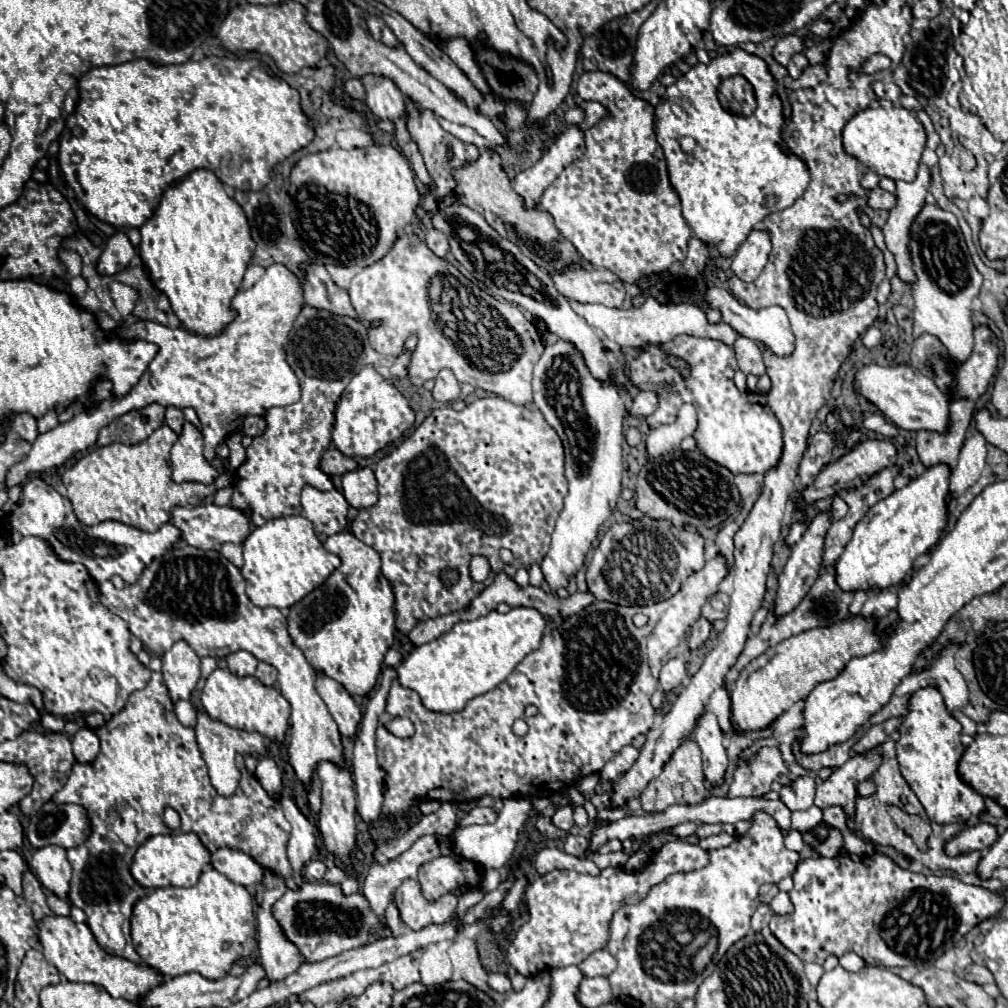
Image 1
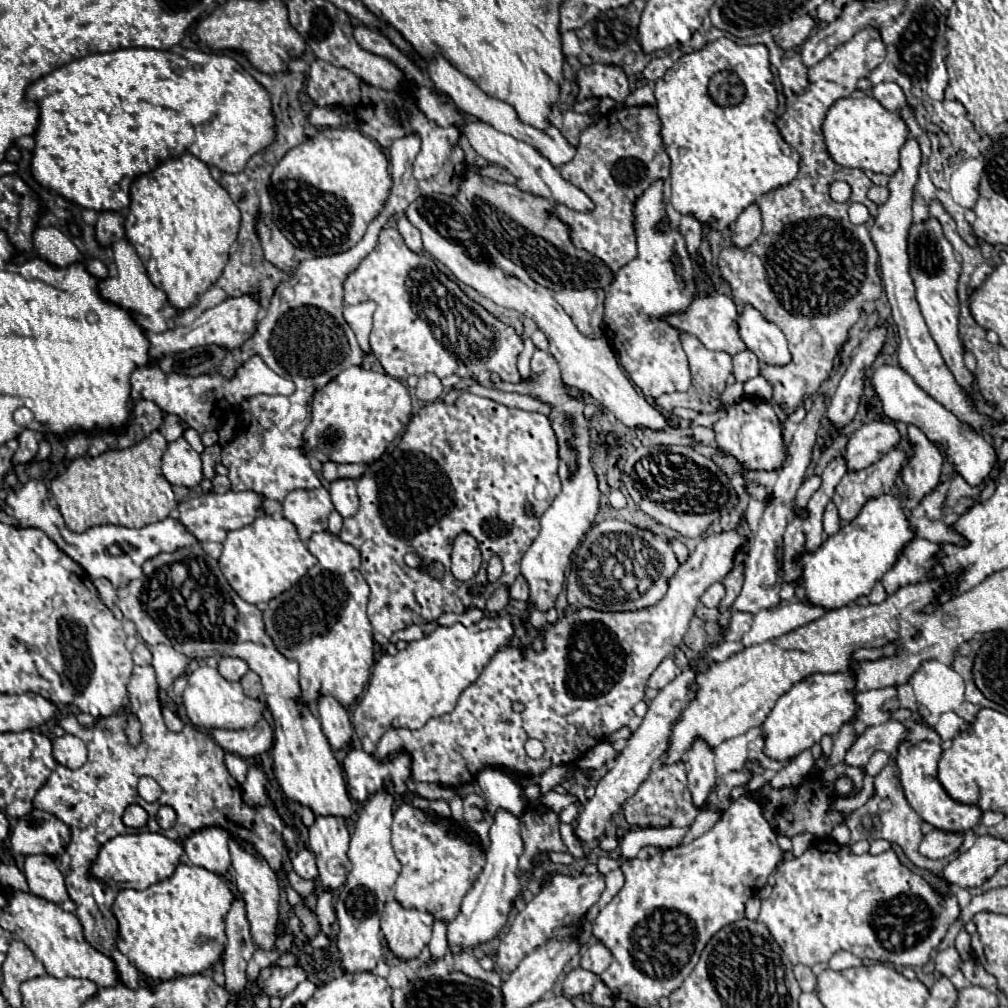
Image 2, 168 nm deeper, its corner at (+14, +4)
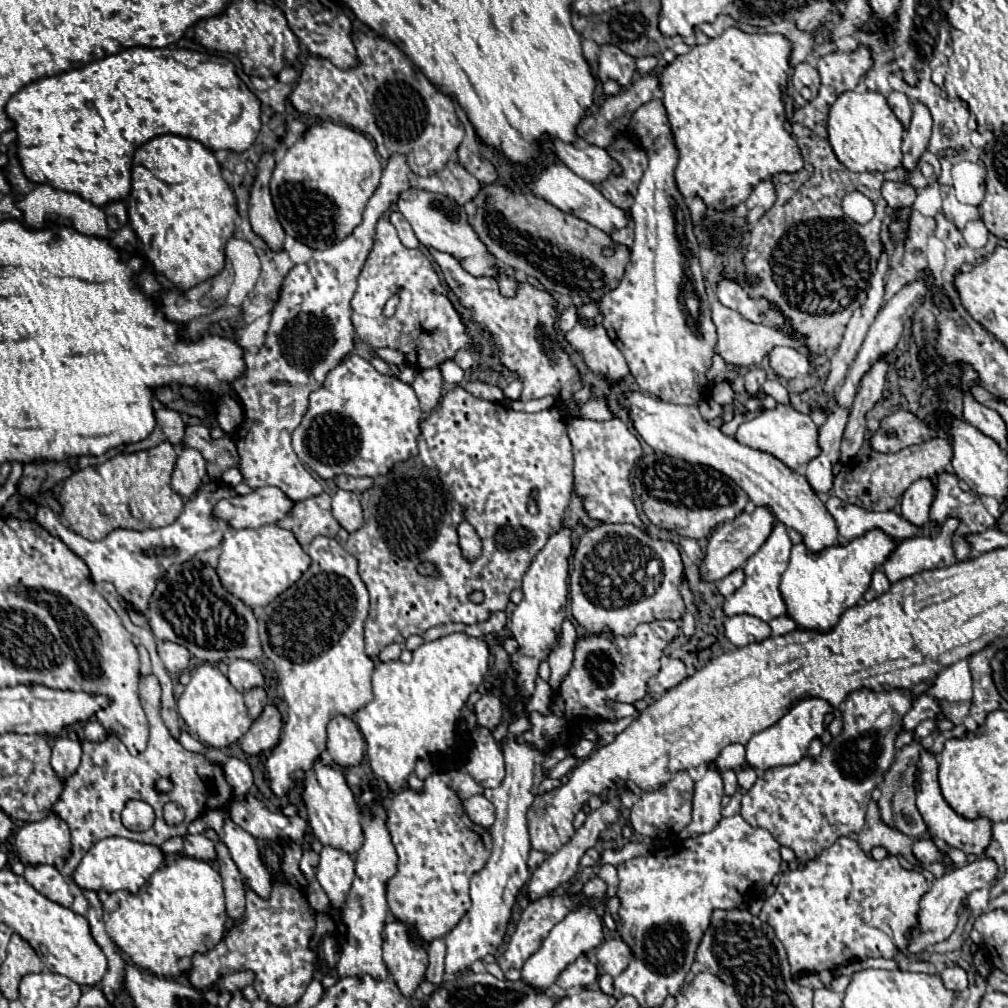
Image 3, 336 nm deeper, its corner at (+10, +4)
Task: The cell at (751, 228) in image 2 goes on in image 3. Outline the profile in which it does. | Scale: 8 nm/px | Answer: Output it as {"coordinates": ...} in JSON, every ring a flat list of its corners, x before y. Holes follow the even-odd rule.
{"coordinates":[[772,180,760,182,760,184,752,190,750,198,746,200,746,208,748,208,746,218,748,218,748,222,758,222,758,220,762,218,762,214,772,208,774,202,776,202,776,190,774,190]]}

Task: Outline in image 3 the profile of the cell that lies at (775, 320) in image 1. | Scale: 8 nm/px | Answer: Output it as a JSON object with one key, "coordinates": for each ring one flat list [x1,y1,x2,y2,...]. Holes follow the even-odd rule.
{"coordinates":[[778,346,770,352,770,366,784,378,812,376,818,372,818,368,812,366,808,356,796,352,794,348,786,348,786,346]]}

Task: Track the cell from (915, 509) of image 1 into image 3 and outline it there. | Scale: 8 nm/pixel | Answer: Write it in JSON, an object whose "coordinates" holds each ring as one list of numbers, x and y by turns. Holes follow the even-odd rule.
{"coordinates":[[870,530,846,546,838,544,818,554,810,552,804,544,792,546,790,564,780,582,780,594,786,602,786,614,800,628,818,632,832,630,842,612,862,600,864,592,870,586,872,572,886,562,894,548,894,540,882,530]]}

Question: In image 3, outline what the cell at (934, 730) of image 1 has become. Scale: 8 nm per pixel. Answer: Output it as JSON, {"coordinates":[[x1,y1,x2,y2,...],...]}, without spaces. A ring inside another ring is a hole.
{"coordinates":[[922,752,920,762,918,762,918,798,916,798,916,806,928,826,928,830,932,832,932,836,944,840,948,846,958,848,966,854,974,854,980,856,984,854,984,850,988,848,990,840,992,840,992,822,988,818,976,818,976,820,966,820,960,814,956,814,948,802,942,798,940,786,938,786,938,764,932,752]]}

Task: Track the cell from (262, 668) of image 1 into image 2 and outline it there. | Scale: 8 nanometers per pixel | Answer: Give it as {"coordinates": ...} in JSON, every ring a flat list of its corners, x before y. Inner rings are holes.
{"coordinates":[[248,670,248,672,242,676,240,684,242,684,246,696,250,696,250,698,262,698,262,682,260,682,260,678,258,678,256,672]]}

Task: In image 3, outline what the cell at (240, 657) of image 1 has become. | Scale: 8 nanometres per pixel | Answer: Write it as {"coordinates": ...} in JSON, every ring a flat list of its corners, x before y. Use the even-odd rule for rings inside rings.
{"coordinates":[[232,660,228,666,228,680,238,692,266,686,266,678,264,678,260,666,256,666,250,660]]}

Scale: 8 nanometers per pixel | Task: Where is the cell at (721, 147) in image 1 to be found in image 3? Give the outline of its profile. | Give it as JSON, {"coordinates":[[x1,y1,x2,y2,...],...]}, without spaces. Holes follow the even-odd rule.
{"coordinates":[[728,28,722,36,712,38,708,44,696,44,688,54,676,56,674,62,670,62,664,72,660,74,660,88,664,92,664,106,668,110,668,120,672,124,672,134,676,140,676,146,680,150,680,160,676,166,676,182,684,198,700,196,706,206,712,208,732,208,744,202,750,196,750,190,760,182,772,178,772,174,778,172,798,172,802,170,802,156,796,140,792,134,786,130,786,114,784,114,784,92,788,84,788,68,790,68,790,52,792,52,792,42,784,34,746,34,740,28]]}

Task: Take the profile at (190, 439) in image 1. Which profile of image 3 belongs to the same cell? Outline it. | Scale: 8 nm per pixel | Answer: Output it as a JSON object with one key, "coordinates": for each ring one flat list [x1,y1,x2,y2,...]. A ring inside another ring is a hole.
{"coordinates":[[184,448,176,460,172,474,172,490,182,498,190,498,202,484,206,476,206,462,202,454,194,448]]}

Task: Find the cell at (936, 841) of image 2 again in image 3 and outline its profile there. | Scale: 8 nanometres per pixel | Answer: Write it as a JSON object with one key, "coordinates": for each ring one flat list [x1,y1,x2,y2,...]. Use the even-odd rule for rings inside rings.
{"coordinates":[[916,840,914,848,912,848,916,860,920,864,930,864,930,862,938,862,942,858,942,852,938,850,938,846,934,844,934,840]]}

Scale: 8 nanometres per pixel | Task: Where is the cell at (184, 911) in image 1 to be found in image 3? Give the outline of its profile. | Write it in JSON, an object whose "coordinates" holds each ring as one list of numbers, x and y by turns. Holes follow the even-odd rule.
{"coordinates":[[180,856,158,868,136,892,120,890,104,898,106,932,138,968,178,978,188,972,194,952,208,952,226,932,226,908,220,874,204,860]]}

